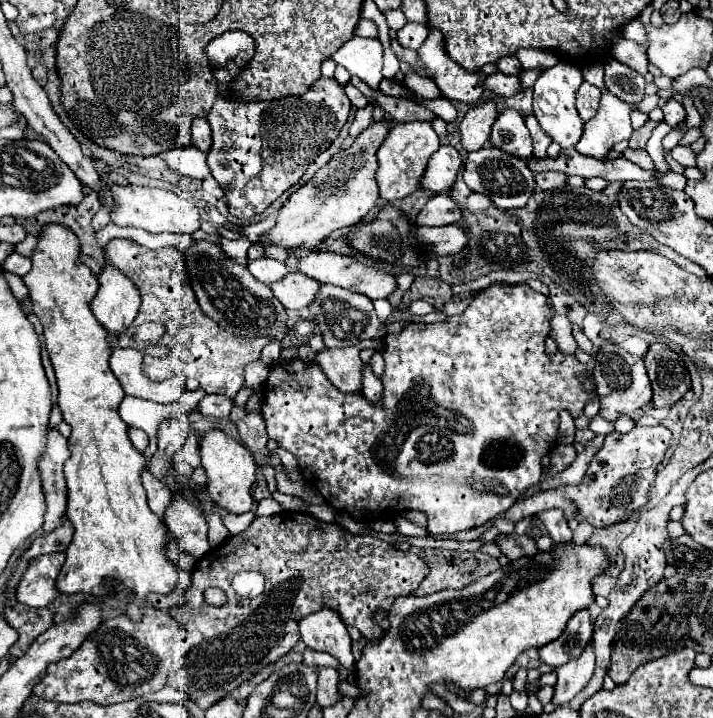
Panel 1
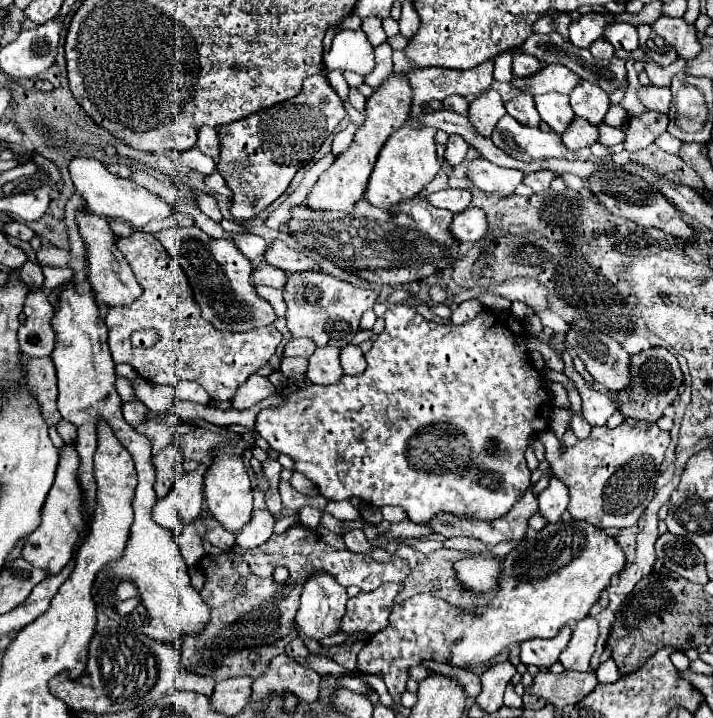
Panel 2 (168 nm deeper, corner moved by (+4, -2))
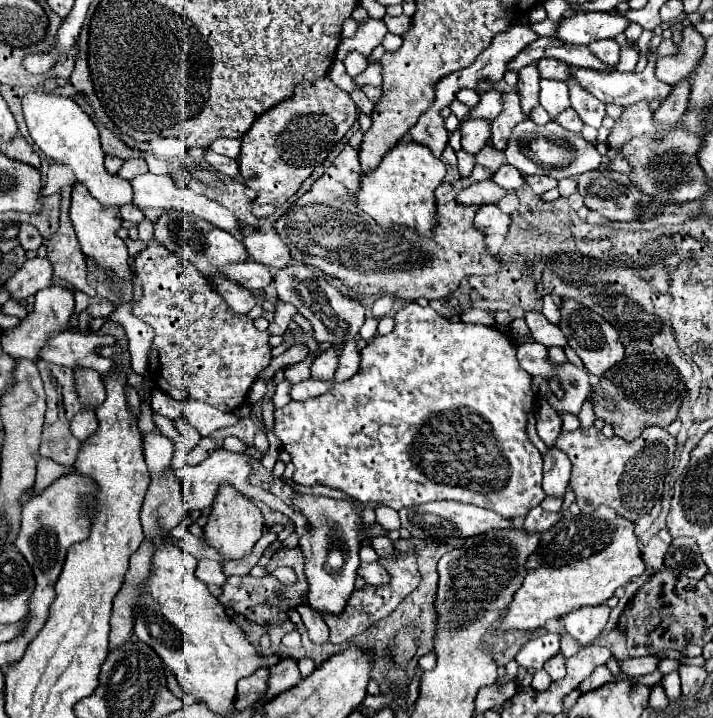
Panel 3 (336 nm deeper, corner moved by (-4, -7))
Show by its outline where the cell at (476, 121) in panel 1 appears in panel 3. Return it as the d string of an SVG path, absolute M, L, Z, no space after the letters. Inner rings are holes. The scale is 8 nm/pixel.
M515 92L503 94L501 102L503 102L503 110L501 110L501 114L491 124L491 142L493 142L493 146L497 150L505 150L507 138L509 138L511 130L521 120L525 120L523 112L519 112L519 96Z

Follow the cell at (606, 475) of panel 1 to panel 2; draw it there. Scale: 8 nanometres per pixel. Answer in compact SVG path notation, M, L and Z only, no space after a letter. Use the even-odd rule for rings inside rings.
M625 419L619 427L609 429L609 427L593 427L591 435L587 439L579 439L577 445L573 447L561 447L561 441L557 439L553 429L547 429L539 435L541 443L545 445L545 459L551 463L551 471L569 487L571 501L567 509L575 519L585 519L595 527L603 529L623 529L623 527L633 527L647 505L653 499L653 487L655 479L659 475L659 467L663 463L667 445L669 445L669 433L661 431L657 423L649 421L635 421L635 419Z

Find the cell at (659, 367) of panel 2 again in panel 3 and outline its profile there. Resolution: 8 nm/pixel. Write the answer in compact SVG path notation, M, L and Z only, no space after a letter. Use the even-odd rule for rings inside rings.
M639 354L627 356L619 362L607 376L603 376L601 384L593 388L593 408L595 416L603 418L613 426L615 436L635 440L643 428L661 426L667 428L675 418L685 394L683 378L677 368L665 360L655 360Z

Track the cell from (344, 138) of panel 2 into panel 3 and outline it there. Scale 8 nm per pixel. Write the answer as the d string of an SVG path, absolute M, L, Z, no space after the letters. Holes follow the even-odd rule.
M345 144L345 148L323 172L323 176L313 182L311 190L305 192L295 204L291 204L287 214L283 214L273 224L273 228L291 248L291 256L295 262L313 266L329 276L339 278L355 292L389 294L403 300L417 300L417 298L441 300L441 298L449 298L459 288L459 282L463 278L473 274L495 274L501 266L495 256L487 254L483 244L485 236L473 228L473 216L479 208L461 206L455 202L457 192L467 188L467 184L469 184L467 178L461 178L457 182L443 182L437 188L437 218L435 218L433 234L429 238L413 234L413 230L403 224L393 224L385 228L357 206L355 192L359 190L359 158L357 158L357 150L351 144Z

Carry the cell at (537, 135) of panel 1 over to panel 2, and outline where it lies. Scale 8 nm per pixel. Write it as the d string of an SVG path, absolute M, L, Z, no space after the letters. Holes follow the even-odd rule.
M521 91L517 97L513 97L511 101L505 103L505 109L511 117L515 117L519 123L529 125L529 127L537 127L539 125L539 113L535 109L533 97L527 91Z

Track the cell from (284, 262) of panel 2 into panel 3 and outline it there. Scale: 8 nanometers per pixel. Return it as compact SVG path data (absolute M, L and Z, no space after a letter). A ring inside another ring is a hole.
M275 230L249 234L243 238L243 244L245 244L251 260L261 262L271 270L285 268L291 264L289 248L279 236L275 236Z

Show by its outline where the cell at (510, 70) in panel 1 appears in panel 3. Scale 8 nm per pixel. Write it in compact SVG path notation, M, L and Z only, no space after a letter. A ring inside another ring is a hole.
M543 58L537 62L537 70L541 78L549 78L549 80L567 80L571 68L567 64L563 64L561 60L551 60L551 58Z

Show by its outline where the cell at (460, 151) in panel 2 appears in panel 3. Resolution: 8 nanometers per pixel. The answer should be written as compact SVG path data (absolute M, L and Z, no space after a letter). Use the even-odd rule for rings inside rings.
M471 120L471 122L463 122L459 126L461 132L461 148L469 154L477 154L489 138L489 122L485 120Z

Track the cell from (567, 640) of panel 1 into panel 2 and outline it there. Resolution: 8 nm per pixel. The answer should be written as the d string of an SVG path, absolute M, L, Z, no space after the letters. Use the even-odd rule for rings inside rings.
M563 627L559 635L551 639L527 639L527 643L521 643L521 661L525 665L537 665L537 667L551 667L561 651L567 647L571 639L571 627Z

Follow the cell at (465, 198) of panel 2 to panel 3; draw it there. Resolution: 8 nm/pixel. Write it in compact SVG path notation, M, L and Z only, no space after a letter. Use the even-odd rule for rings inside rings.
M483 180L479 184L471 184L463 188L457 194L457 204L469 204L469 206L485 206L493 204L499 198L503 198L507 192L503 192L493 180Z

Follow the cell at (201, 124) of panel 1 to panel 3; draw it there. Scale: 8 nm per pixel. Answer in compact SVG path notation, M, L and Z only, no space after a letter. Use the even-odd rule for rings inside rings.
M217 138L215 142L211 142L211 150L217 152L217 154L223 154L223 156L229 156L229 158L237 158L239 156L239 146L241 142L239 140L227 140L227 138Z

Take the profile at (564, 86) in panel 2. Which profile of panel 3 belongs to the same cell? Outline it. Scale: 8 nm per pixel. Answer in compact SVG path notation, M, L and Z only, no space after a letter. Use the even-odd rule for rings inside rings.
M671 39L663 40L658 48L656 54L652 54L648 57L647 68L643 70L643 72L633 72L633 74L623 74L623 72L609 72L609 74L603 74L603 72L595 72L595 70L585 70L585 68L577 68L577 70L573 70L571 72L571 78L581 86L581 88L585 88L587 92L591 92L595 98L599 98L601 102L605 102L605 104L609 104L609 102L613 102L613 104L619 104L619 106L633 106L633 104L637 104L637 102L641 102L641 100L645 100L645 102L653 102L653 100L659 100L659 102L663 102L669 94L671 94L671 90L673 90L673 86L669 86L669 84L663 84L661 80L657 80L657 76L655 76L655 57L657 55L673 55L675 50L674 43Z

